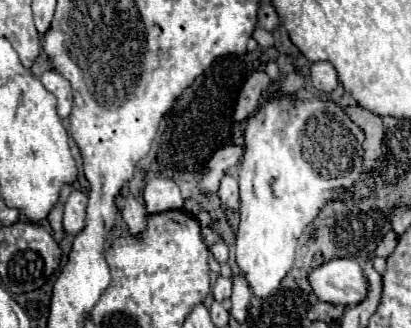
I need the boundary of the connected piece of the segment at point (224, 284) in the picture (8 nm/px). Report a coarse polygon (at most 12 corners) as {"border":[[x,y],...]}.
{"border":[[220,275],[212,293],[216,301],[230,297],[232,279]]}

